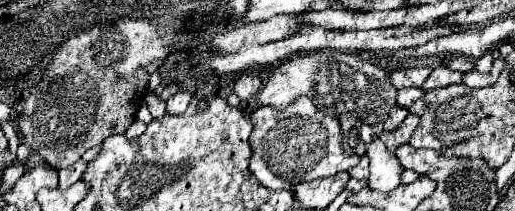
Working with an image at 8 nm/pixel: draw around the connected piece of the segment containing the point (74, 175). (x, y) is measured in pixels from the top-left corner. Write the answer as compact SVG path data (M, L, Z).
M83 159L67 169L61 169L59 171L59 189L69 189L73 183L77 183L83 177L85 169L87 169L87 161Z

